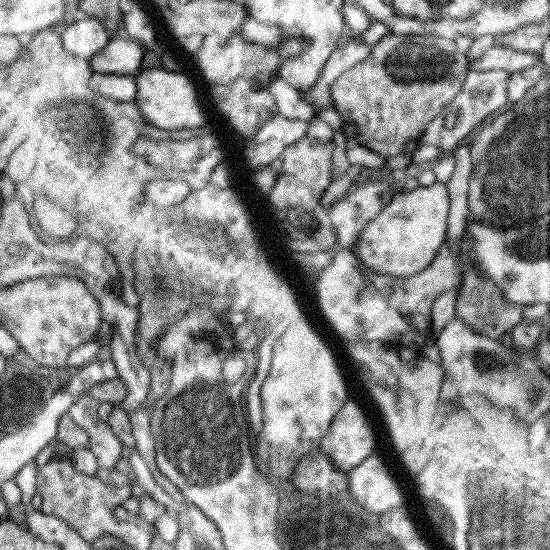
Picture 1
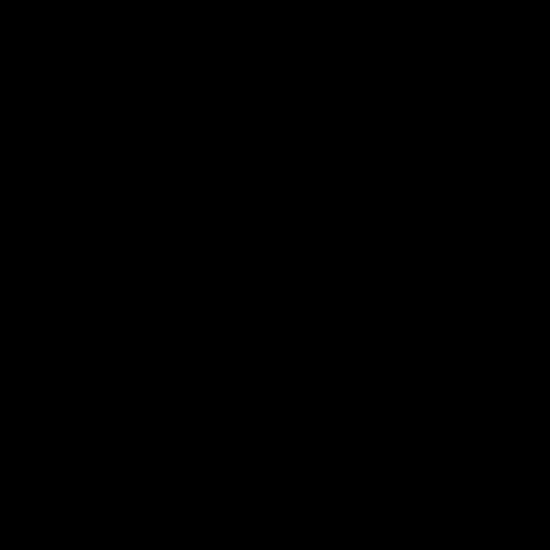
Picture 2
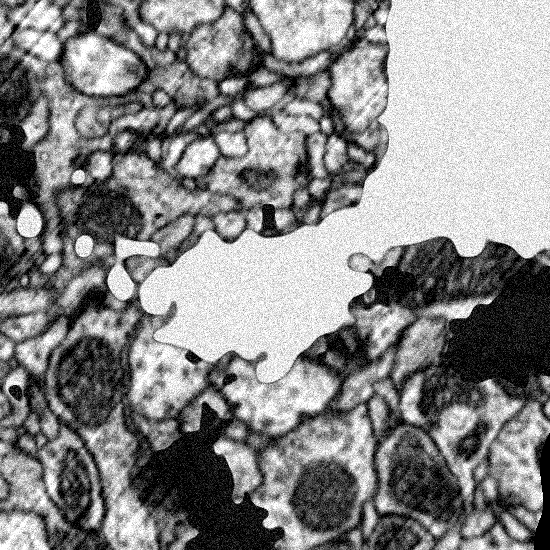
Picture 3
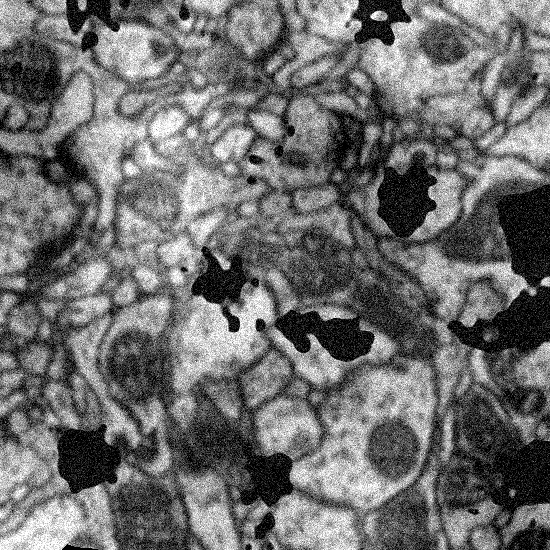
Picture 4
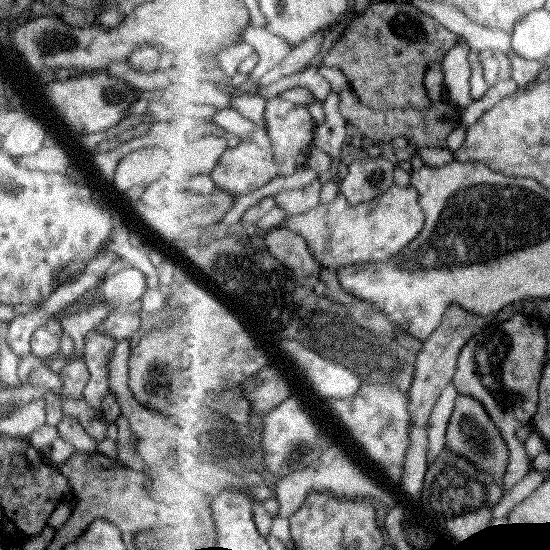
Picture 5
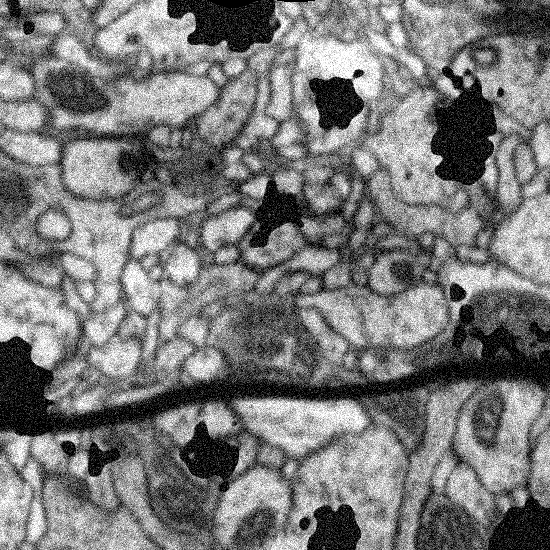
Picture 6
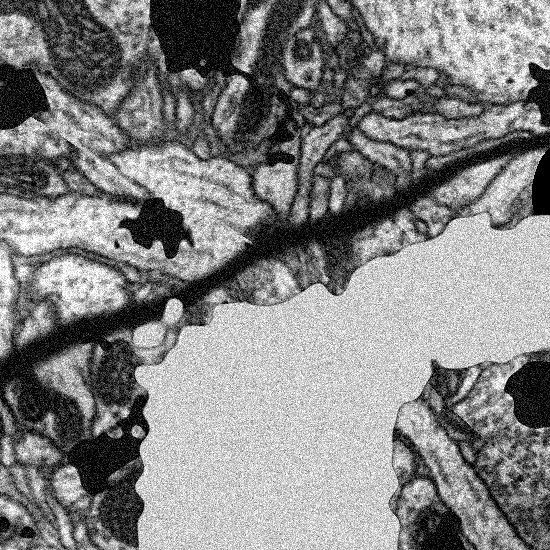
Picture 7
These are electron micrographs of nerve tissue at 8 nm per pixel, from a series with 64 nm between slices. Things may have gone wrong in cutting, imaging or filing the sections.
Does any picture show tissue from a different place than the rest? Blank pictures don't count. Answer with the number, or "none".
7

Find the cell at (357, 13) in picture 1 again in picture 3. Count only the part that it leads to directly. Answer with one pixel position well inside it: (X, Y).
(377, 35)

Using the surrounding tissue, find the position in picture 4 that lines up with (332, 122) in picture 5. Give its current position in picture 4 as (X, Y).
(357, 126)

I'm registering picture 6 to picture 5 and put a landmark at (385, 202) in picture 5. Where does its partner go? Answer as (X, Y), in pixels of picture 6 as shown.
(410, 293)

